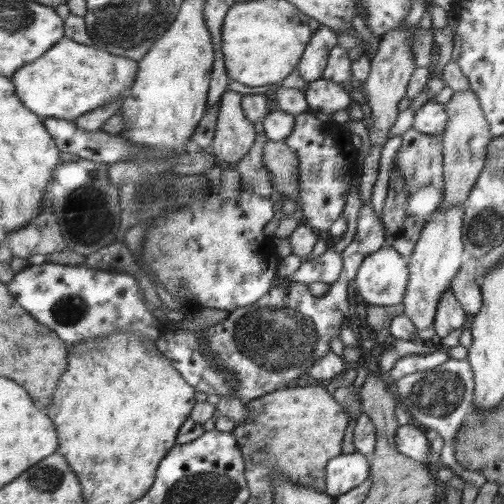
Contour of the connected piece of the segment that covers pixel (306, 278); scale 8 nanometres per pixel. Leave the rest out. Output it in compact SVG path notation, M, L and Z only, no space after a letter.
M332 248L328 251L320 256L311 256L298 272L291 275L293 280L310 283L320 281L333 285L339 278L343 262L341 253L332 251Z

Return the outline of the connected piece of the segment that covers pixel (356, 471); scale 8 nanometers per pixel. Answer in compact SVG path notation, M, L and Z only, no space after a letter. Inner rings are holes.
M356 450L339 454L326 466L324 482L326 493L335 498L356 489L372 472L366 456Z

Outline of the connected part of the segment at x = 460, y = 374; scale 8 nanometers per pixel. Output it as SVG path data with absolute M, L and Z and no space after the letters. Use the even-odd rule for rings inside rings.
M450 359L432 370L424 372L414 372L395 382L396 397L399 404L404 407L407 413L412 416L416 424L423 424L427 428L436 430L445 440L445 446L440 452L440 465L450 468L464 482L480 488L486 483L486 479L478 471L470 471L461 467L454 457L454 436L468 413L473 412L473 393L475 382L473 381L473 371L469 361Z

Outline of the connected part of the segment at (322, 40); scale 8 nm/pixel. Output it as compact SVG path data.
M320 25L314 36L310 37L310 44L306 45L305 56L298 65L298 73L307 83L320 79L326 67L330 51L338 45L336 40L339 33L334 29Z

